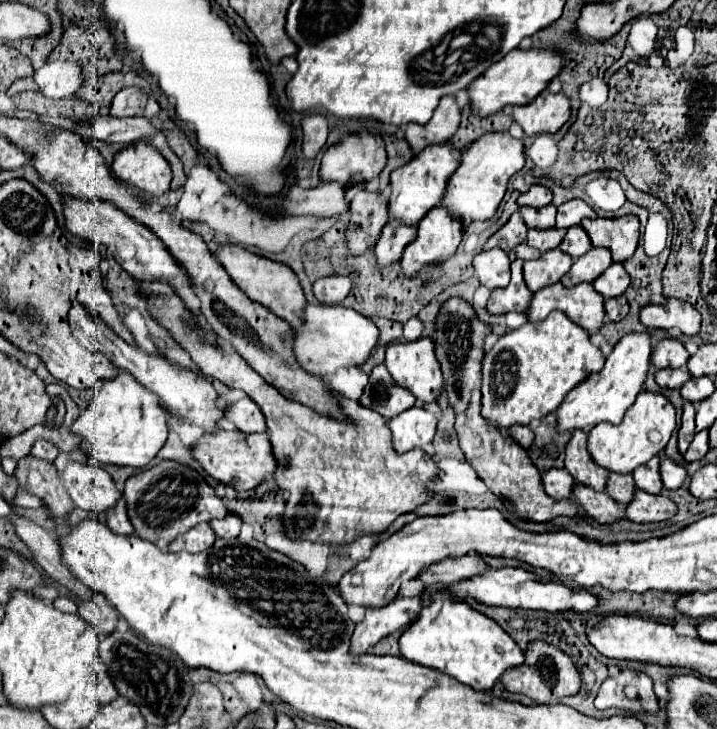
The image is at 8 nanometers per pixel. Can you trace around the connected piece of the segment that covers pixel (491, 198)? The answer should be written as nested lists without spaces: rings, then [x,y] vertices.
[[[489,131],[461,151],[459,167],[449,177],[441,205],[453,217],[461,219],[463,223],[477,221],[477,219],[491,219],[495,215],[503,195],[505,195],[505,189],[507,189],[511,175],[521,171],[523,165],[525,165],[523,141],[513,139],[509,133]]]

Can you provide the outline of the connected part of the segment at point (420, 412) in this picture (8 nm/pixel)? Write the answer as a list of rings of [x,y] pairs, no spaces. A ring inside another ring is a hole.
[[[411,407],[389,421],[395,451],[405,453],[433,441],[437,419],[423,407]]]

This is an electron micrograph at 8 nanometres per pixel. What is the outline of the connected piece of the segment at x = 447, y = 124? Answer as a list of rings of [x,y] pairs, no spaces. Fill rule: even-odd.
[[[447,95],[437,105],[437,109],[435,109],[433,117],[429,119],[429,123],[425,123],[425,125],[409,123],[407,125],[405,139],[407,139],[409,147],[413,149],[413,153],[417,155],[429,145],[449,141],[453,137],[453,133],[457,131],[457,127],[459,127],[459,119],[461,119],[461,111],[455,105],[455,97]]]

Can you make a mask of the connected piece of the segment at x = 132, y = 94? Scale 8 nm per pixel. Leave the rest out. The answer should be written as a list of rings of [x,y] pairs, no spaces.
[[[137,87],[121,89],[113,97],[111,115],[113,117],[135,117],[135,115],[143,115],[145,103],[147,103],[147,95],[141,89],[137,89]]]

